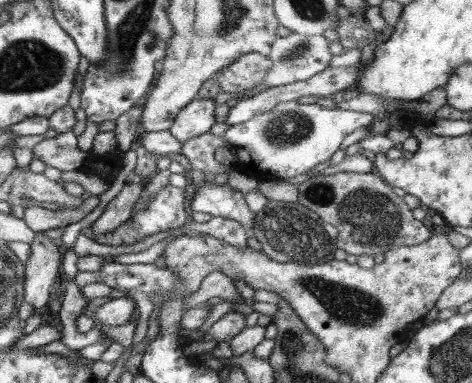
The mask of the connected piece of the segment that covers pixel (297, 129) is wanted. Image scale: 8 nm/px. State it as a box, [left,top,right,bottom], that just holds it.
[223,100,375,182]

